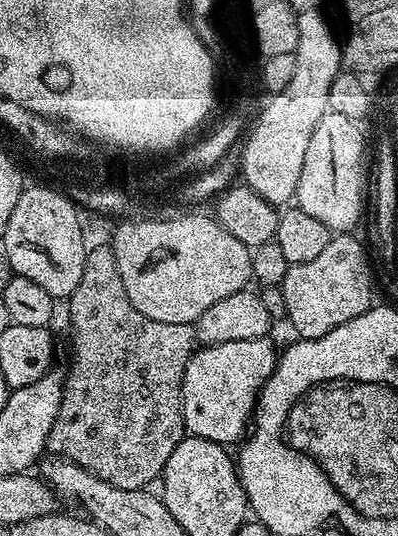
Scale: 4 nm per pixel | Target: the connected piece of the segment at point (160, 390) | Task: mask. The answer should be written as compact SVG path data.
M90 247L85 253L85 265L83 266L83 278L79 278L79 286L67 297L69 304L69 324L73 327L73 361L69 364L69 373L64 373L65 389L63 390L63 402L59 406L59 414L55 418L55 426L51 426L51 434L47 445L48 451L54 457L64 458L73 464L86 468L91 474L103 478L103 482L111 482L119 490L145 490L149 483L156 481L167 466L167 458L171 458L171 450L179 446L187 433L185 431L185 419L181 413L181 391L183 390L183 374L187 370L187 362L193 357L195 351L195 328L192 324L175 324L157 322L139 314L135 306L131 306L131 298L127 298L127 290L123 290L123 278L119 278L119 266L115 262L115 254L112 247Z

